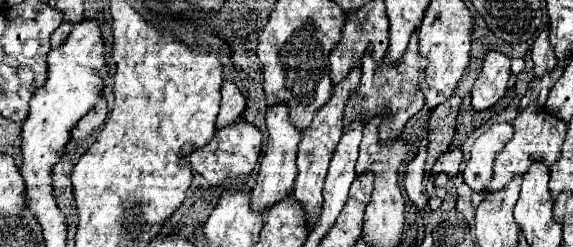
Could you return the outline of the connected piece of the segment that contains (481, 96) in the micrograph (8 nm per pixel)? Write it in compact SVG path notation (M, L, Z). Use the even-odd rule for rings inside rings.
M489 52L483 60L483 70L477 76L471 90L471 104L475 112L491 108L507 92L507 80L511 76L511 60L501 52Z

